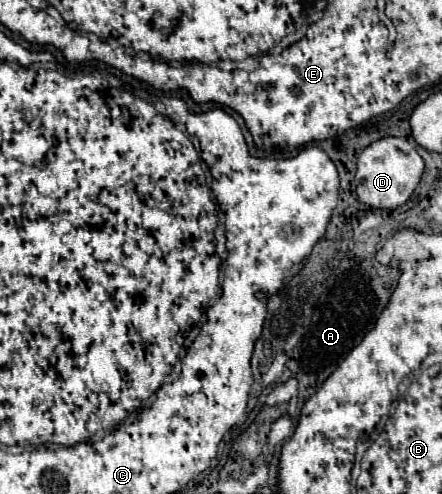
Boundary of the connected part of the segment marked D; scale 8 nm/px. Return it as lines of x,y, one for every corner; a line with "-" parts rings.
382,138
364,148
362,154
358,156
356,194
360,202
366,206
394,210
410,198
410,194
420,182
422,172
424,172
424,160
406,138

